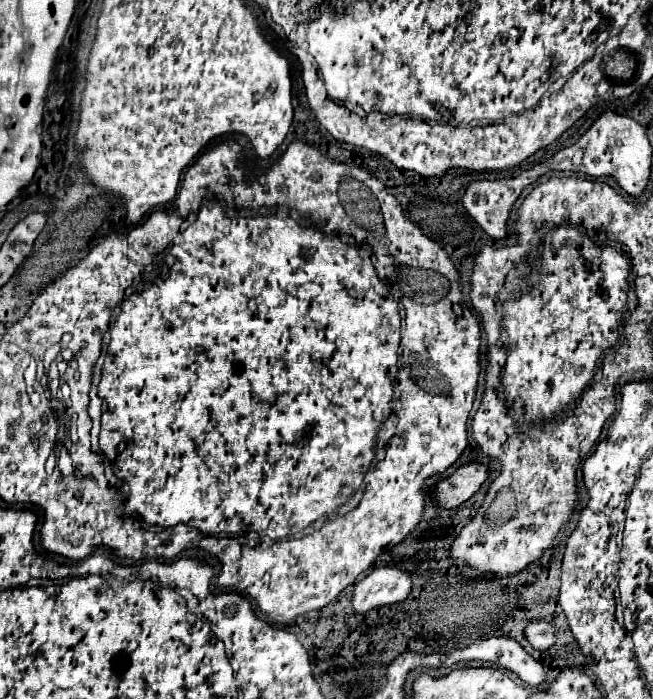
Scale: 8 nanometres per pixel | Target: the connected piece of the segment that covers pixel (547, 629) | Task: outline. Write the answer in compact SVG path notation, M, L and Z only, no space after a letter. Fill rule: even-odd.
M533 622L525 628L525 638L529 640L529 644L537 650L547 650L549 646L553 646L555 642L555 634L553 634L553 626L547 622Z

